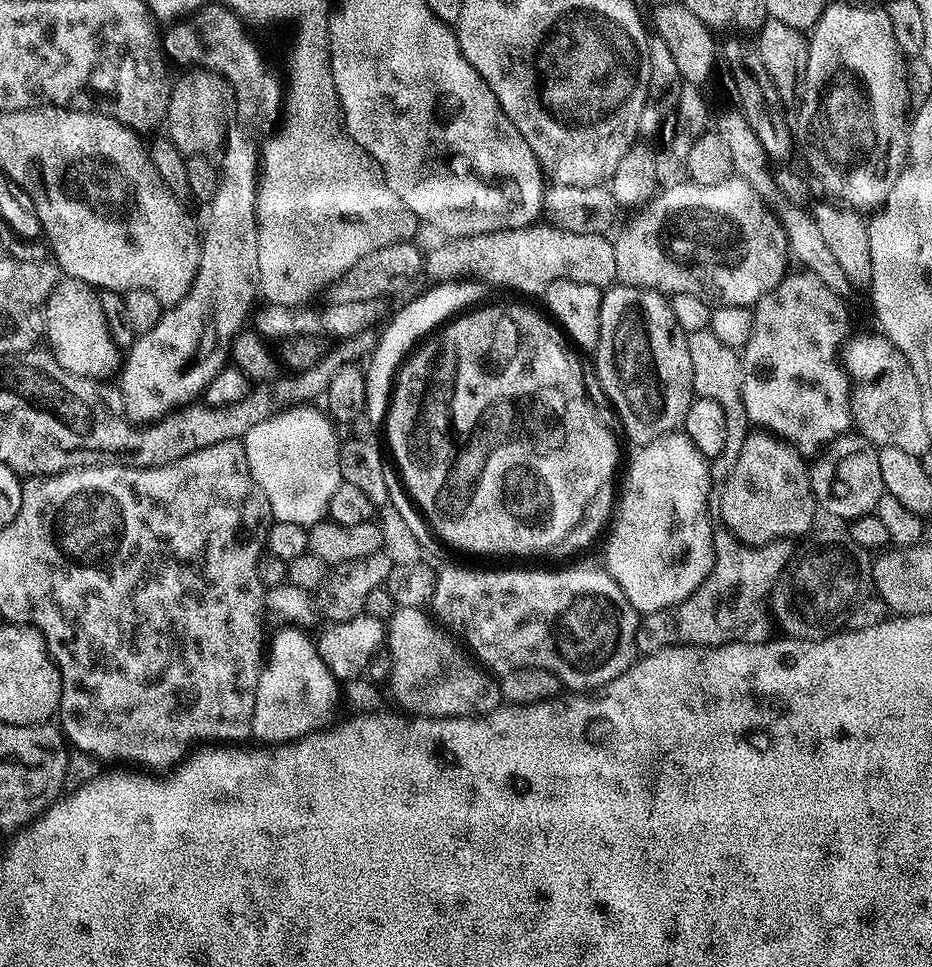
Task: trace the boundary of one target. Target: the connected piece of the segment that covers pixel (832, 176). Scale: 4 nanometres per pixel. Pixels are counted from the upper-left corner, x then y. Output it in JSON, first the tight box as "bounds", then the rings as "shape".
{"bounds":[798,2,910,209],"shape":[[[832,2],[810,29],[804,101],[798,113],[798,144],[804,147],[808,164],[821,186],[845,209],[879,209],[887,203],[894,182],[898,182],[900,171],[908,163],[910,105],[905,67],[906,57],[894,39],[887,7],[867,8],[864,4]]]}

